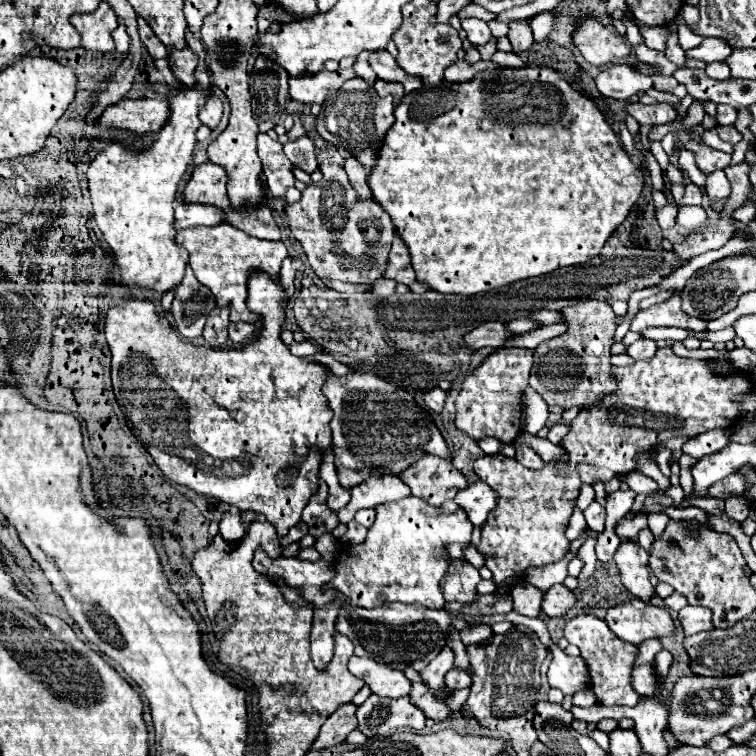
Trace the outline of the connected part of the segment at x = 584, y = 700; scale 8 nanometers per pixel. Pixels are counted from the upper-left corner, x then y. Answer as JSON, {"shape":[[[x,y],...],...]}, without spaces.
{"shape":[[[584,688],[572,696],[572,704],[574,706],[592,706],[596,704],[596,696],[592,696],[591,688]]]}

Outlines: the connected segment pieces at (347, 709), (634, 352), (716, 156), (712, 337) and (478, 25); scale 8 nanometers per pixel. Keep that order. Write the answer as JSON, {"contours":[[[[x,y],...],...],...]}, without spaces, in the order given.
{"contours":[[[[346,704],[340,706],[326,722],[324,728],[320,728],[318,738],[312,744],[312,750],[324,750],[330,746],[338,746],[346,740],[346,736],[356,728],[356,706],[354,704]]],[[[638,340],[632,346],[628,346],[628,354],[634,360],[650,360],[656,354],[656,342],[654,340]]],[[[688,142],[684,146],[686,150],[690,150],[696,156],[696,166],[700,168],[700,172],[710,174],[714,170],[724,170],[730,164],[730,154],[724,154],[720,150],[714,150],[710,146],[698,144],[698,142]]],[[[728,326],[728,328],[724,328],[724,330],[718,330],[718,332],[704,332],[702,334],[702,338],[700,340],[710,340],[710,342],[728,342],[728,340],[732,340],[735,337],[735,331],[732,326]]],[[[466,18],[466,20],[462,20],[462,28],[466,30],[468,40],[470,40],[474,46],[486,44],[486,42],[492,38],[488,24],[482,22],[482,20],[478,20],[478,18]]]]}

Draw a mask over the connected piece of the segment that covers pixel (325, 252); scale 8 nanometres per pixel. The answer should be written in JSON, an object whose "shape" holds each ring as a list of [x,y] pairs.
{"shape":[[[324,160],[318,164],[318,170],[322,172],[322,180],[308,184],[302,198],[284,208],[288,228],[302,244],[312,270],[320,278],[354,284],[370,284],[382,278],[394,238],[388,214],[374,200],[362,200],[354,192],[338,162]]]}

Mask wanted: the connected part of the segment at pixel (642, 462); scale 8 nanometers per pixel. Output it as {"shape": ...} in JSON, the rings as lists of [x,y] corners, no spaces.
{"shape":[[[644,452],[644,454],[638,456],[638,472],[642,472],[642,474],[650,476],[652,480],[656,480],[658,486],[660,486],[660,490],[666,492],[666,488],[670,486],[670,480],[660,472],[660,468],[656,466],[656,462],[652,460],[650,454],[652,454],[652,452]]]}

